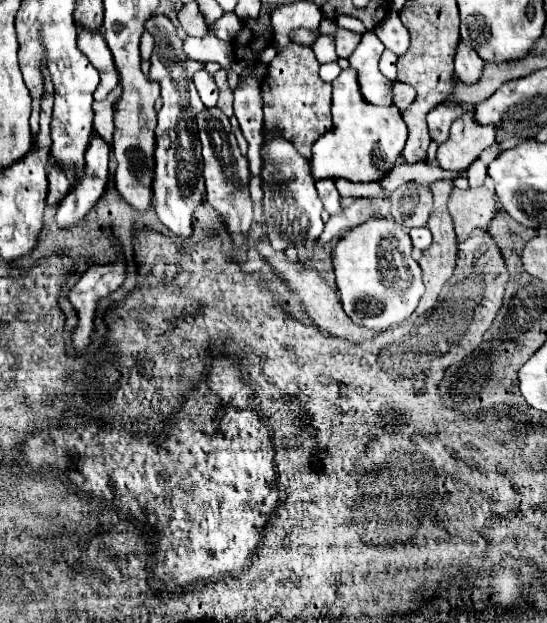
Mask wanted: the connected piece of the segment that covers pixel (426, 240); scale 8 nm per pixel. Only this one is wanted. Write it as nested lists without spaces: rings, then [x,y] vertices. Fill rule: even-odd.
[[[413,228],[409,232],[409,236],[413,240],[413,248],[419,248],[419,250],[427,250],[431,246],[431,242],[433,242],[429,228]]]

